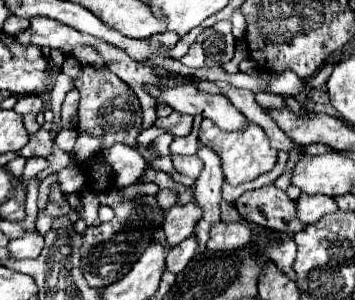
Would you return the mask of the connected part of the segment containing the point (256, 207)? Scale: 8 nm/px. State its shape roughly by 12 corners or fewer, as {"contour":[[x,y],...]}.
{"contour":[[272,183],[234,205],[248,223],[288,233],[306,229],[296,201]]}

